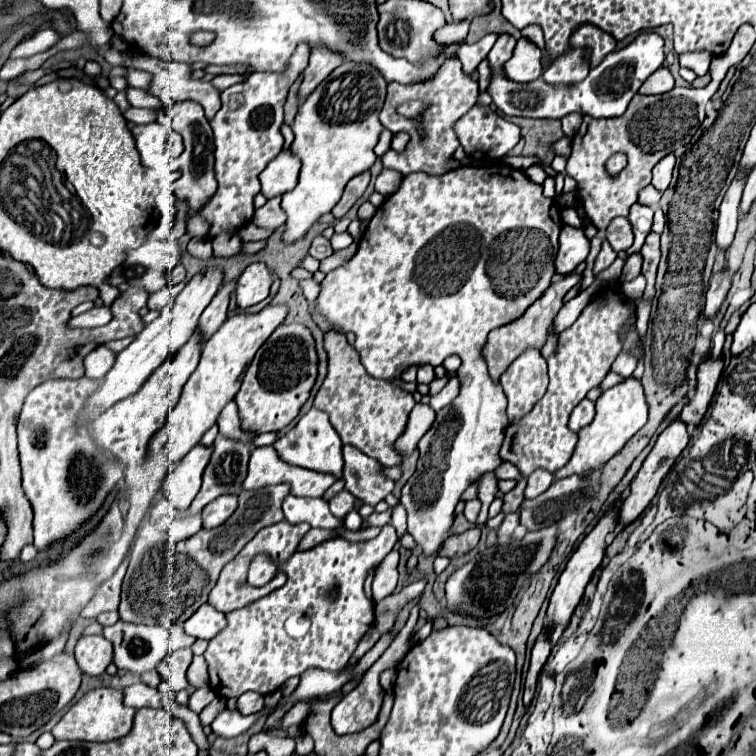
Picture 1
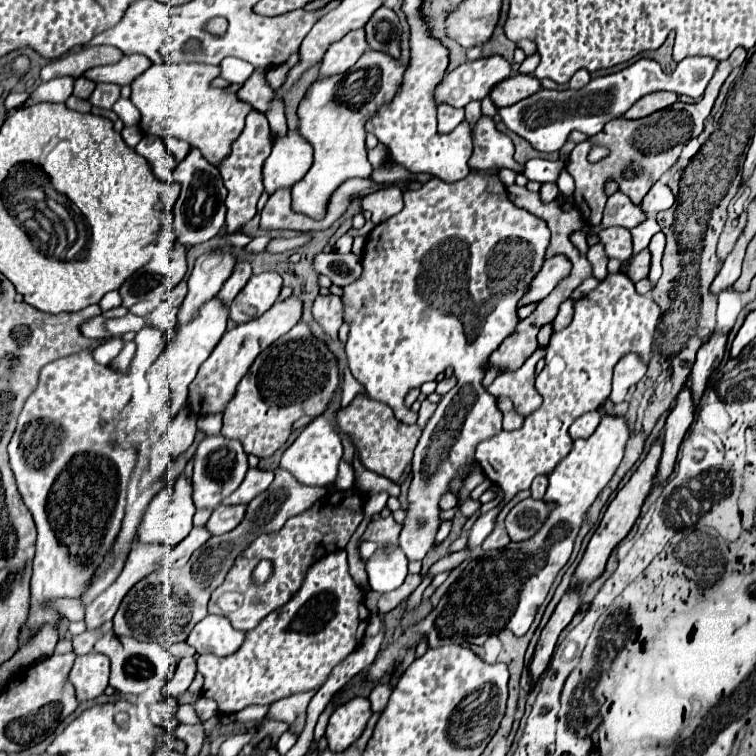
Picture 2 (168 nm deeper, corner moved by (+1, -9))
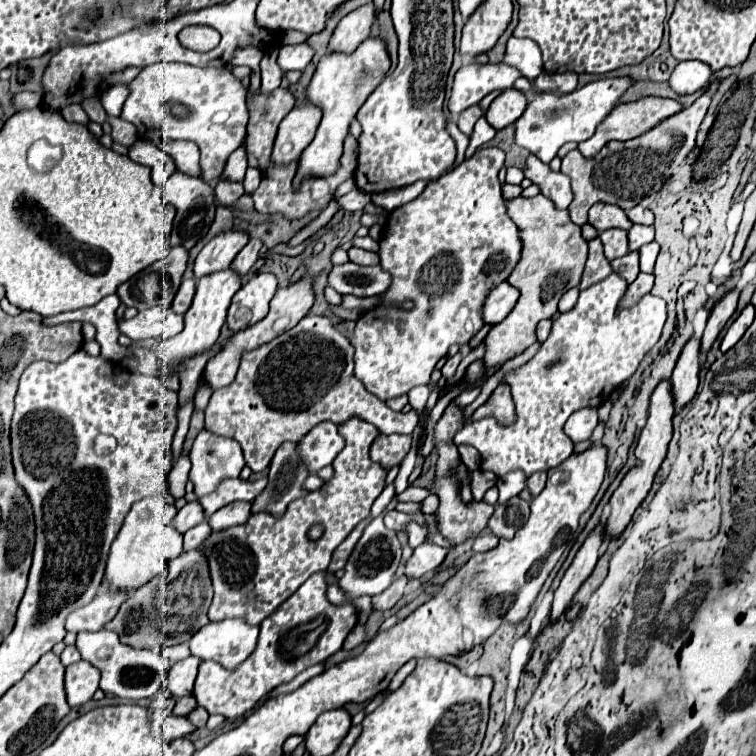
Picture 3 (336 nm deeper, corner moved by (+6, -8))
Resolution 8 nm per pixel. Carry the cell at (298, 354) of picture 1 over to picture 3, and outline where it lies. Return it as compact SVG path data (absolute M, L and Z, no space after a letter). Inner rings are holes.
M307 314L297 326L259 346L255 352L247 352L241 358L241 366L233 384L213 392L211 402L205 410L205 428L213 434L235 438L241 444L247 466L253 472L261 472L263 468L267 468L281 442L297 442L305 432L309 432L309 428L313 428L321 420L333 420L335 424L339 424L349 416L361 416L385 434L411 434L415 430L415 424L419 422L417 410L393 412L377 396L369 394L361 380L357 380L353 374L353 346L349 338L335 330L329 318Z

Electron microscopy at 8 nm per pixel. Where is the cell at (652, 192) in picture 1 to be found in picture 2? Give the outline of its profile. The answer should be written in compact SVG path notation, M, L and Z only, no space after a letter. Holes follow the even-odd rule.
M616 191L606 201L606 209L604 209L604 215L602 215L602 225L598 229L606 229L606 227L632 229L632 227L640 225L644 219L646 219L646 213L638 205L634 205L624 193Z

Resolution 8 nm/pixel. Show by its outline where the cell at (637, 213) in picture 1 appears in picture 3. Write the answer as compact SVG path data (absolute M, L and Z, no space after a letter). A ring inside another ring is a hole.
M633 224L629 230L629 250L639 250L643 244L653 242L655 228L653 226L643 226L643 224Z

